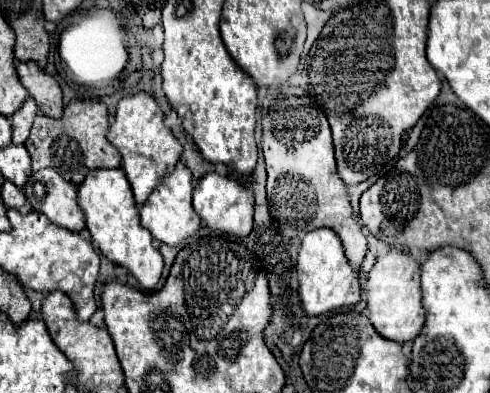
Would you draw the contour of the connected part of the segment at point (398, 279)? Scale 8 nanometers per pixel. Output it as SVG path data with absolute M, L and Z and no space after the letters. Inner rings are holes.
M390 249L386 255L380 255L372 271L368 273L366 283L370 321L376 331L392 341L406 343L412 341L424 325L424 307L420 291L420 263L406 251Z

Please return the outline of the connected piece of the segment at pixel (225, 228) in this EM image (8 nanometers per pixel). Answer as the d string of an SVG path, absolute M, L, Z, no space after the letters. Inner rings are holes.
M210 171L198 181L198 185L194 189L194 209L210 229L216 229L216 231L222 231L222 233L228 233L234 237L246 237L252 231L254 193L252 193L252 189L242 187L232 177Z

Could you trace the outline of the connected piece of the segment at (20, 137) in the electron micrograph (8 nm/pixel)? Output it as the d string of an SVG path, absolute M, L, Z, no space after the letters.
M28 97L28 99L24 101L24 105L10 117L12 127L14 127L12 143L22 145L22 143L28 139L28 135L30 135L30 127L32 127L32 121L34 121L36 113L38 113L38 105L36 105L34 97Z

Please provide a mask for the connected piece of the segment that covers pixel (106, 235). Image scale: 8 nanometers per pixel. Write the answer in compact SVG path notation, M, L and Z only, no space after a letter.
M94 169L78 185L78 201L86 215L86 227L92 241L112 263L126 267L140 283L142 289L150 291L156 287L162 275L164 259L154 247L154 239L148 229L140 225L138 207L130 189L130 183L122 169Z

